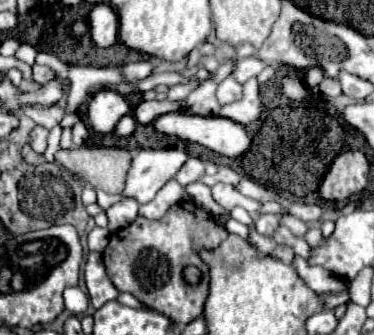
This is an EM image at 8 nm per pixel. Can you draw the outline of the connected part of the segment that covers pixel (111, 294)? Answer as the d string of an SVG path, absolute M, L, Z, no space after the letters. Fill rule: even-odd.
M89 251L85 261L85 285L89 291L89 301L95 309L101 309L107 301L117 299L119 291L113 287L111 279L105 273L101 253Z

